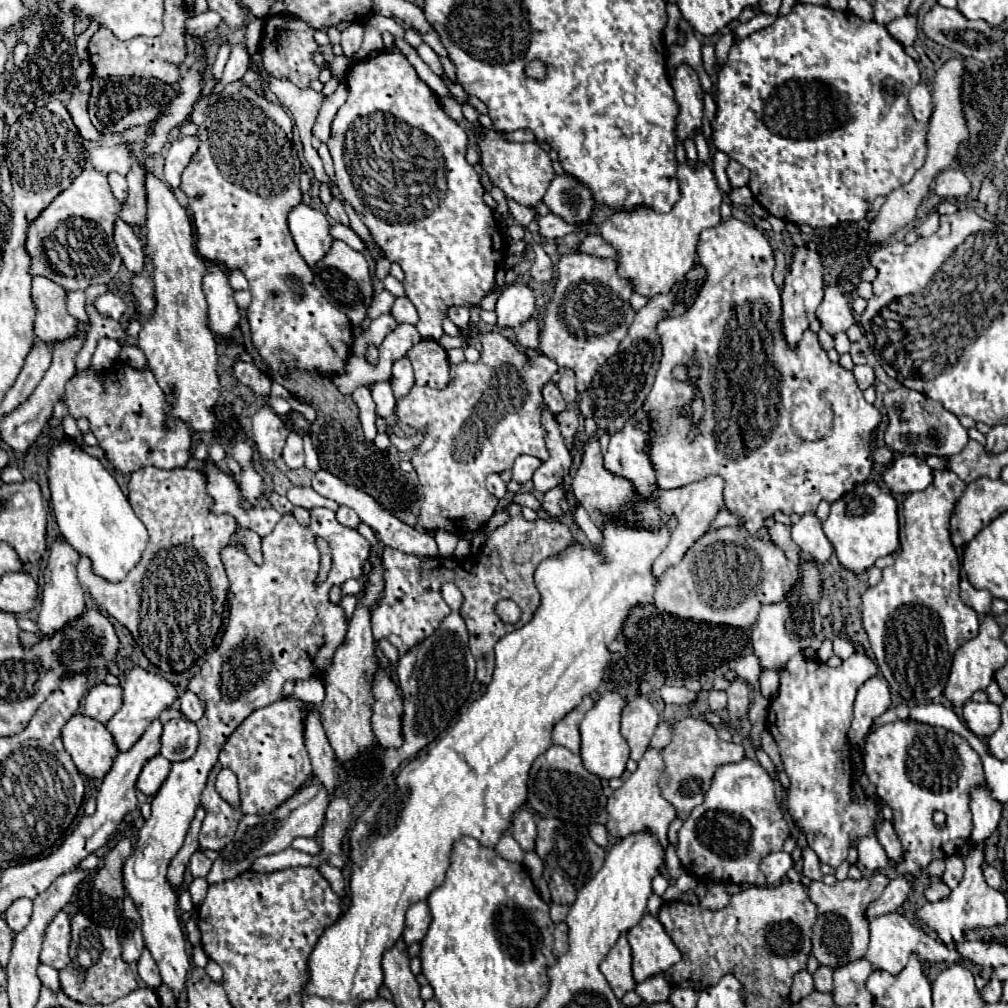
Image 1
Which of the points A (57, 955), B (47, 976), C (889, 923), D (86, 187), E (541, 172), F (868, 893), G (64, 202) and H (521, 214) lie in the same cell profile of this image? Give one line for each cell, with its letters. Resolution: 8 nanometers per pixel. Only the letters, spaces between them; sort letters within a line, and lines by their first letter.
A
B
C
D G
E
F
H

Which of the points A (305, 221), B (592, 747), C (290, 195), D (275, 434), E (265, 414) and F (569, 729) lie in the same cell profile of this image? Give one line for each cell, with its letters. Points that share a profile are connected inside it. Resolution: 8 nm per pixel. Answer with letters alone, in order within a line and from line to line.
A
B
C
D E
F

